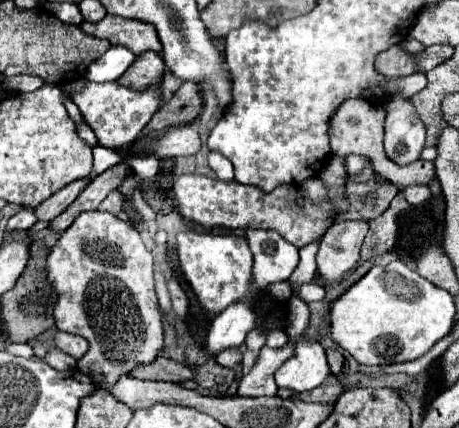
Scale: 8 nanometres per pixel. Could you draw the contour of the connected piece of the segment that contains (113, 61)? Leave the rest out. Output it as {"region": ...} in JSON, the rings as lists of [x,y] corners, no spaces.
{"region":[[[112,46],[102,58],[90,64],[86,78],[92,82],[110,82],[118,80],[120,74],[136,60],[134,52],[130,52],[126,46]]]}

